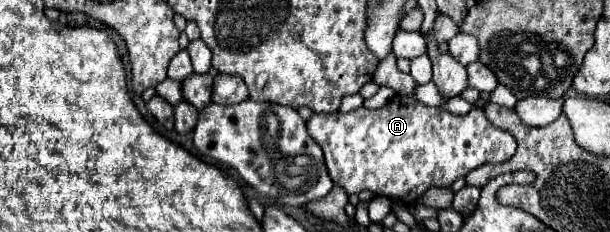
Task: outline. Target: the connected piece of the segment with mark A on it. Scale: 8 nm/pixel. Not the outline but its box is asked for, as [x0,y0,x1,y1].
[307,95,517,203]

